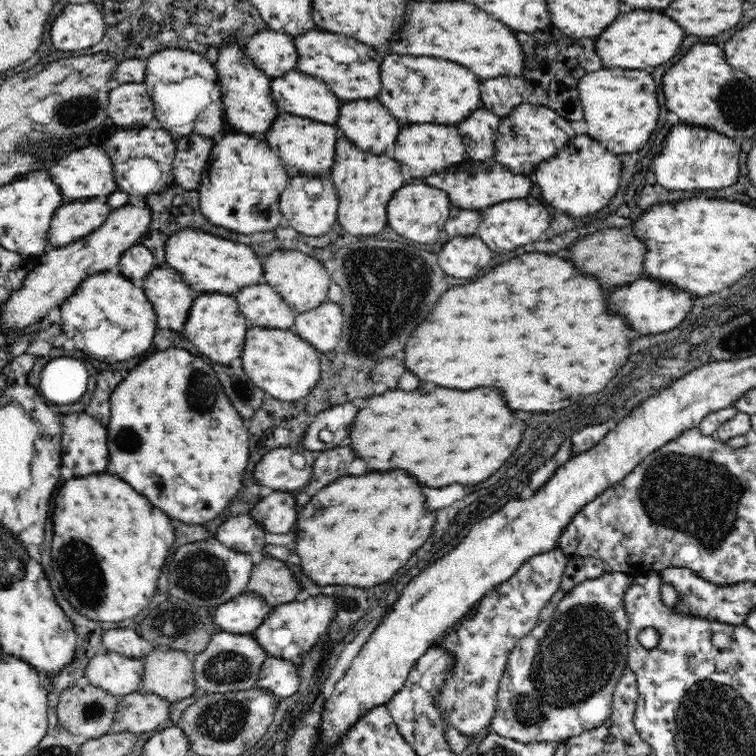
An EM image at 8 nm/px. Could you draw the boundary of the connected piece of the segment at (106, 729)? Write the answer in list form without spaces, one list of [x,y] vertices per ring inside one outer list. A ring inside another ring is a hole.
[[[88,684],[85,687],[73,685],[64,689],[59,696],[57,706],[57,718],[60,726],[68,730],[72,735],[83,736],[86,740],[101,738],[114,731],[113,727],[120,697],[112,696],[109,692],[100,690]]]

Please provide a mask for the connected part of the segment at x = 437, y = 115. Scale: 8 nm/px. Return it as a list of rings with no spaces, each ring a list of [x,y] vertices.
[[[388,54],[380,64],[382,88],[380,102],[400,120],[412,124],[457,125],[460,120],[480,104],[480,80],[474,72],[460,64],[448,60],[438,60],[432,56],[396,56]]]

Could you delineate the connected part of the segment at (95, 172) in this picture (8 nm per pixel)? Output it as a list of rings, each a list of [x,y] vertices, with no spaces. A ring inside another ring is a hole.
[[[90,144],[88,148],[72,150],[72,152],[68,152],[68,156],[63,156],[51,166],[47,166],[46,170],[51,174],[65,203],[97,197],[106,198],[117,190],[116,181],[113,179],[112,161],[100,145]]]

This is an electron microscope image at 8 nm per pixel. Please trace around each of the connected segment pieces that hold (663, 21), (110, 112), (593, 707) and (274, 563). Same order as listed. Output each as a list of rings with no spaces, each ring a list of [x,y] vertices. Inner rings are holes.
[[[622,12],[596,40],[596,52],[606,66],[620,66],[628,70],[646,70],[668,62],[680,48],[684,30],[678,24],[672,24],[668,16],[660,12]]]
[[[144,81],[113,86],[109,92],[107,116],[114,124],[128,126],[152,126],[155,110]]]
[[[609,569],[600,578],[584,580],[575,588],[572,588],[572,591],[564,596],[564,599],[560,600],[552,616],[540,621],[536,628],[533,628],[523,639],[519,640],[519,643],[510,651],[497,690],[496,713],[490,724],[490,728],[492,728],[494,733],[504,738],[512,738],[512,740],[523,742],[524,744],[532,744],[532,742],[558,743],[584,735],[584,732],[599,728],[605,721],[608,721],[608,718],[612,715],[613,693],[616,683],[627,668],[628,617],[625,615],[625,608],[623,607],[623,592],[634,582],[635,580],[631,576]]]
[[[264,556],[260,563],[253,565],[245,592],[255,592],[270,606],[289,603],[295,600],[300,592],[300,583],[292,574],[292,571],[280,560],[274,557]]]

